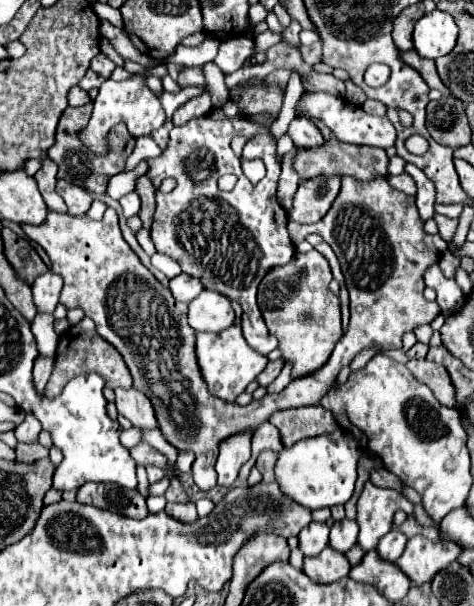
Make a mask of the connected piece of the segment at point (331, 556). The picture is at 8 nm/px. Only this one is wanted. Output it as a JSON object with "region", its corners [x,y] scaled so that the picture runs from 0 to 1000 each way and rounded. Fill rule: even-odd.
{"region":[[[694,901],[660,921],[643,921],[639,944],[669,964],[703,964],[736,947],[741,934],[728,921],[728,914],[698,908]]]}

